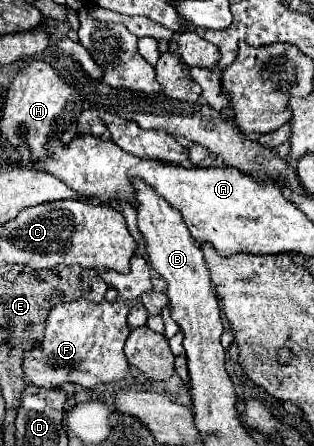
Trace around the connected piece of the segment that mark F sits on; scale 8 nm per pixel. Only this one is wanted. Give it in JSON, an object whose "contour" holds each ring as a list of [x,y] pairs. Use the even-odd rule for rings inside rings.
{"contour":[[[76,300],[52,308],[46,324],[46,334],[40,348],[24,354],[24,380],[40,388],[58,388],[64,382],[74,382],[92,388],[98,382],[120,380],[128,372],[124,342],[128,338],[128,306],[122,302],[88,304]]]}

